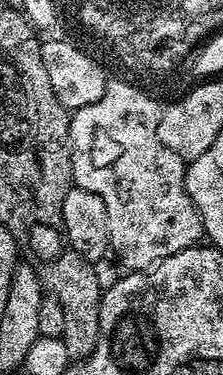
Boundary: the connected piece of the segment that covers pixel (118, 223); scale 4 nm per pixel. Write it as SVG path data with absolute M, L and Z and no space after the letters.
M113 80L106 86L103 96L99 96L99 100L95 100L95 104L87 104L87 108L72 111L69 119L69 148L73 152L73 181L79 188L87 188L87 192L95 192L95 196L99 196L99 200L103 200L104 206L107 208L107 228L109 229L109 245L112 253L114 255L117 253L129 265L126 267L130 271L152 267L161 259L171 256L183 248L198 245L203 238L201 217L185 187L186 159L179 157L175 152L171 152L171 148L167 148L167 144L163 144L163 140L159 140L157 125L161 119L163 106L160 101L149 102L152 95L145 90L141 91L137 86L132 86L129 82Z

